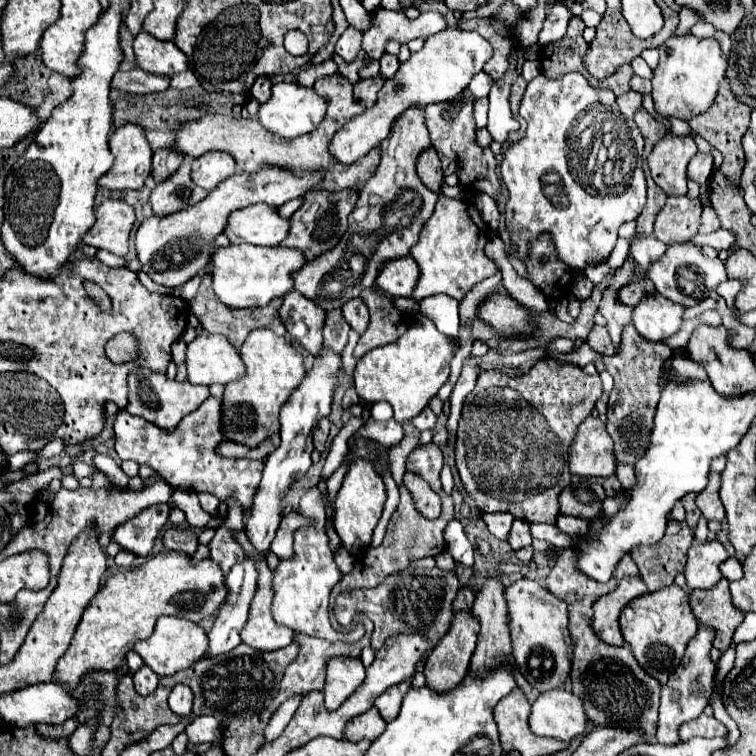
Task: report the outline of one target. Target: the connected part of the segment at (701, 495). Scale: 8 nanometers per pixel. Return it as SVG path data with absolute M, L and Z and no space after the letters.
M712 472L710 474L710 482L706 484L706 490L698 492L696 496L696 506L700 508L702 516L706 520L716 520L716 522L724 522L726 520L726 510L718 498L718 488L720 488L720 474Z

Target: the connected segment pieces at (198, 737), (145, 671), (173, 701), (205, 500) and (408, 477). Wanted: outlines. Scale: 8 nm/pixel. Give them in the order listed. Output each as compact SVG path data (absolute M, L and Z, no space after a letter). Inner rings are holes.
M194 716L184 732L188 736L188 742L198 746L202 742L208 742L210 738L214 740L216 736L220 736L222 734L222 726L212 716Z
M142 666L138 672L134 672L134 684L136 684L136 692L142 696L152 694L158 688L160 676L154 674L154 670L150 670L150 666Z
M176 684L170 692L170 698L168 698L168 706L172 712L176 714L182 714L182 716L188 716L190 710L192 710L192 690L186 686L186 684Z
M198 492L198 498L200 498L200 504L202 504L202 508L204 508L208 514L216 516L216 510L218 510L218 504L220 504L220 500L218 500L214 494L208 494L208 492Z
M404 474L404 484L412 492L416 508L426 518L438 518L440 516L440 498L430 490L430 486L416 474Z

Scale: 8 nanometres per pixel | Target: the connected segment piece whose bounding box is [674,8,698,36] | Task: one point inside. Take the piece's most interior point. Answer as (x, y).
(688, 18)

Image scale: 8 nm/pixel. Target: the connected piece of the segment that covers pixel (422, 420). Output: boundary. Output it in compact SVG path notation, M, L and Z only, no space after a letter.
M426 406L426 410L422 410L422 414L418 414L418 418L412 418L410 424L412 424L416 430L432 430L434 424L436 424L436 416L434 416L434 412L430 410L430 406Z

